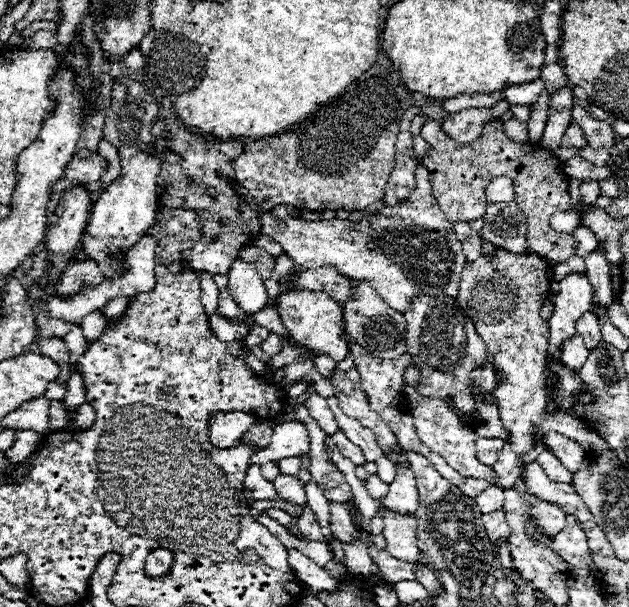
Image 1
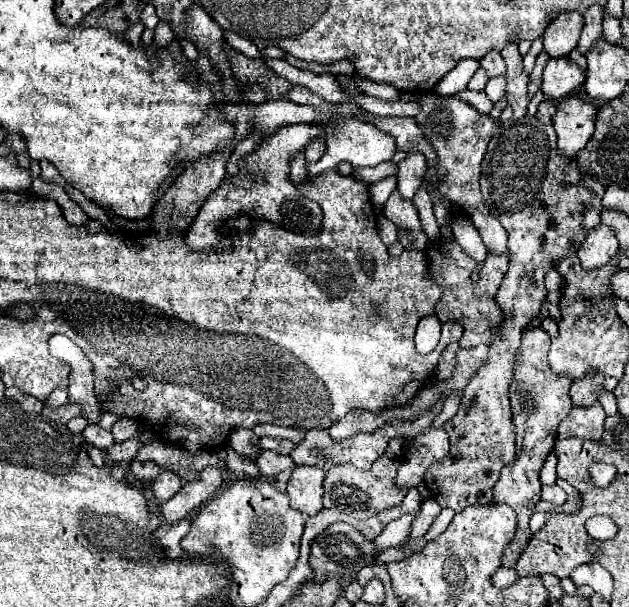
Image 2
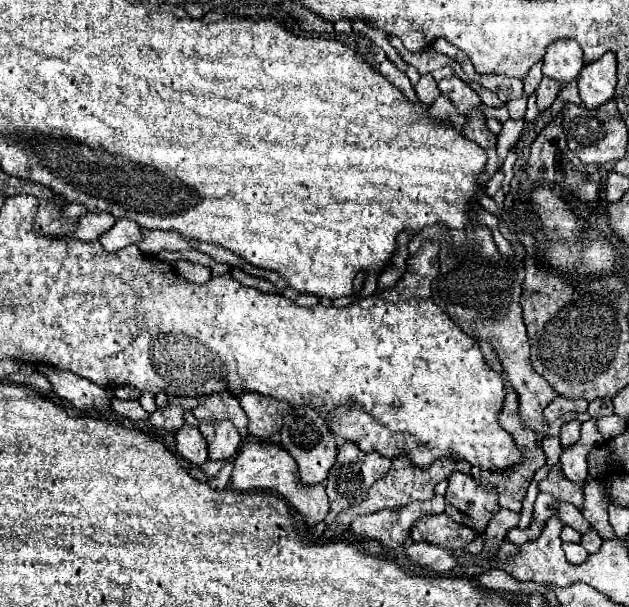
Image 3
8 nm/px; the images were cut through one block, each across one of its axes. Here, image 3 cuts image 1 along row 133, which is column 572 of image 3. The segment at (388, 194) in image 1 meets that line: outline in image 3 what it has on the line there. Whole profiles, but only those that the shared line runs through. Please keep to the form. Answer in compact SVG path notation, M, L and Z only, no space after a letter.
M556 396L546 408L544 408L544 418L546 422L554 422L556 418L560 418L564 412L586 412L588 410L588 402L584 398L564 398L564 396Z

